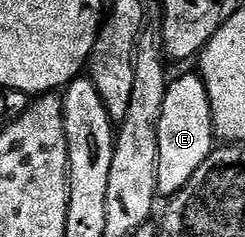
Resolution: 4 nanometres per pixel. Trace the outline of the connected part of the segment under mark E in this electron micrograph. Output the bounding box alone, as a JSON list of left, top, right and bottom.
[156,75,214,197]

